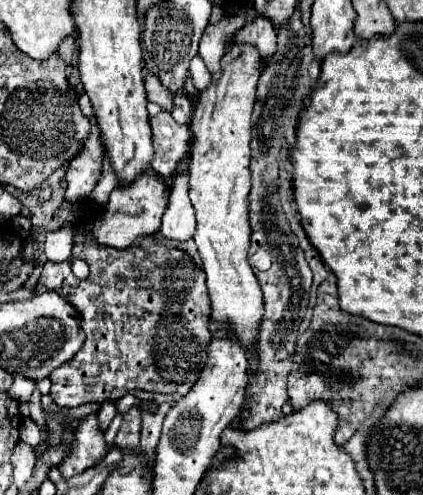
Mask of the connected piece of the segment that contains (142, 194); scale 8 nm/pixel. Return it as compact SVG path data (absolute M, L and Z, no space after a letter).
M143 173L129 187L115 187L103 215L95 217L89 223L89 235L97 239L97 243L105 243L107 247L125 249L135 243L135 239L145 235L155 235L161 229L161 215L169 203L169 187L155 173Z

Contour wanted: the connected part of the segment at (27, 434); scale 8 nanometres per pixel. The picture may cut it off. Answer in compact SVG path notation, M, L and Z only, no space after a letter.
M21 419L21 429L19 429L19 439L29 443L29 445L37 445L41 439L41 427L31 419Z

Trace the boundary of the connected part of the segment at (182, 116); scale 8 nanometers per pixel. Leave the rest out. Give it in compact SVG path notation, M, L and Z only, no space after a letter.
M175 97L175 107L173 107L173 111L171 111L173 119L175 119L177 123L185 123L185 125L187 125L187 123L191 121L191 113L193 113L191 101L185 99L185 97Z

